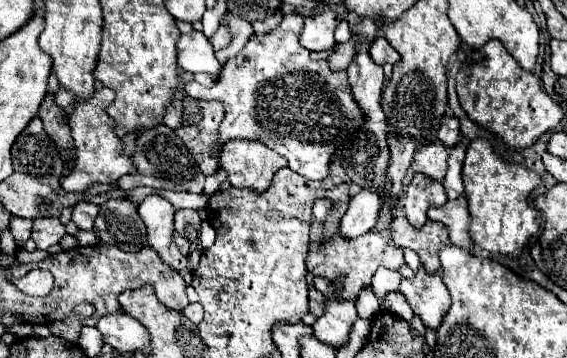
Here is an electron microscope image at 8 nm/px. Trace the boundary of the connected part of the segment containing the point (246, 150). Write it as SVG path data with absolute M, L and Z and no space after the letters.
M236 139L224 145L220 165L228 171L228 181L232 187L266 191L274 173L288 163L284 157L280 157L276 151L270 151L262 143Z

